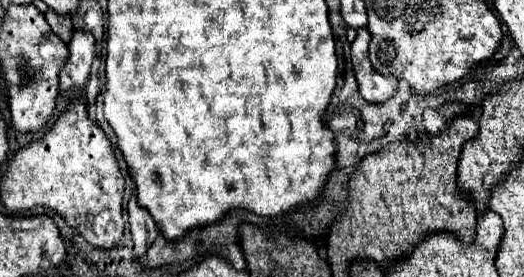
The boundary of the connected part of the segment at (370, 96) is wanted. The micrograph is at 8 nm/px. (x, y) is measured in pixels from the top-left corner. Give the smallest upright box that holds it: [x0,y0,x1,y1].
[351,29,397,103]

